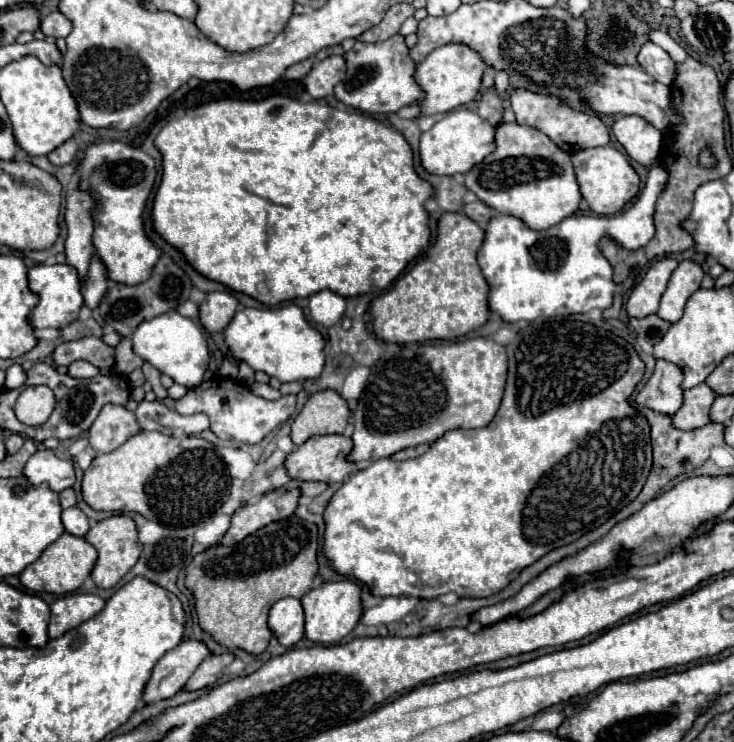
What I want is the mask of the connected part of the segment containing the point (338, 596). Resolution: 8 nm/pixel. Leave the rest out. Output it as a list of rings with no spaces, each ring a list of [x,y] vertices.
[[[351,579],[331,581],[323,583],[315,589],[311,589],[303,599],[305,609],[305,637],[315,643],[337,643],[343,637],[347,637],[355,625],[359,623],[363,615],[363,603],[361,603],[361,587]]]

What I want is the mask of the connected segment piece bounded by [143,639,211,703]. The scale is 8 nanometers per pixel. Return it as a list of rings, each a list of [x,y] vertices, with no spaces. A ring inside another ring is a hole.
[[[185,639],[175,649],[167,651],[157,661],[145,687],[145,703],[169,699],[179,693],[209,653],[209,647],[197,639]]]

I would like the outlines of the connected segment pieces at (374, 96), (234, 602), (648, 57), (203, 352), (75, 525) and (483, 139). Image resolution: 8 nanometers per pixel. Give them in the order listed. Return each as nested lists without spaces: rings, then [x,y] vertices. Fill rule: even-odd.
[[[399,33],[381,43],[355,41],[353,47],[345,53],[345,61],[347,75],[335,87],[335,97],[347,107],[365,113],[395,113],[401,107],[417,103],[425,97],[425,91],[415,81],[417,63],[409,59],[409,47]]]
[[[297,515],[269,523],[267,527],[251,533],[233,547],[215,545],[201,553],[187,567],[185,585],[193,591],[197,603],[199,623],[221,645],[229,649],[245,649],[261,655],[273,631],[269,631],[269,607],[283,597],[301,599],[313,585],[319,571],[317,561],[319,531],[317,525]],[[249,573],[249,575],[241,575]]]
[[[647,41],[639,55],[637,55],[641,67],[651,75],[655,77],[659,83],[665,83],[665,85],[671,85],[673,79],[677,77],[677,63],[671,59],[671,55],[667,51],[663,51],[661,47],[657,47],[655,43]]]
[[[169,311],[151,321],[143,321],[133,333],[133,351],[187,389],[197,387],[209,367],[209,345],[201,327],[177,311]]]
[[[69,507],[63,511],[63,525],[65,525],[65,531],[75,535],[75,537],[85,537],[87,531],[89,531],[89,517],[77,509],[77,507]]]
[[[453,109],[445,113],[429,131],[421,135],[419,155],[421,163],[429,173],[435,175],[455,175],[467,173],[471,167],[481,163],[487,155],[495,151],[495,127],[469,109]]]

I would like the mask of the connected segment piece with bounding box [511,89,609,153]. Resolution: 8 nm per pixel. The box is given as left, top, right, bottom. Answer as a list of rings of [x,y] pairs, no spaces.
[[[517,89],[517,99],[511,99],[511,107],[517,115],[517,123],[531,125],[543,131],[555,145],[559,145],[567,153],[577,153],[587,147],[609,145],[609,129],[595,113],[581,113],[571,109],[563,99],[555,95],[541,95],[529,89]]]

